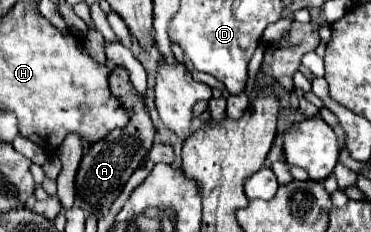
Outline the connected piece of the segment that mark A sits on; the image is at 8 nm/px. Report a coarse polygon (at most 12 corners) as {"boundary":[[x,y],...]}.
{"boundary":[[126,69],[110,91],[130,111],[84,153],[76,191],[106,209],[148,155],[156,129]]}

